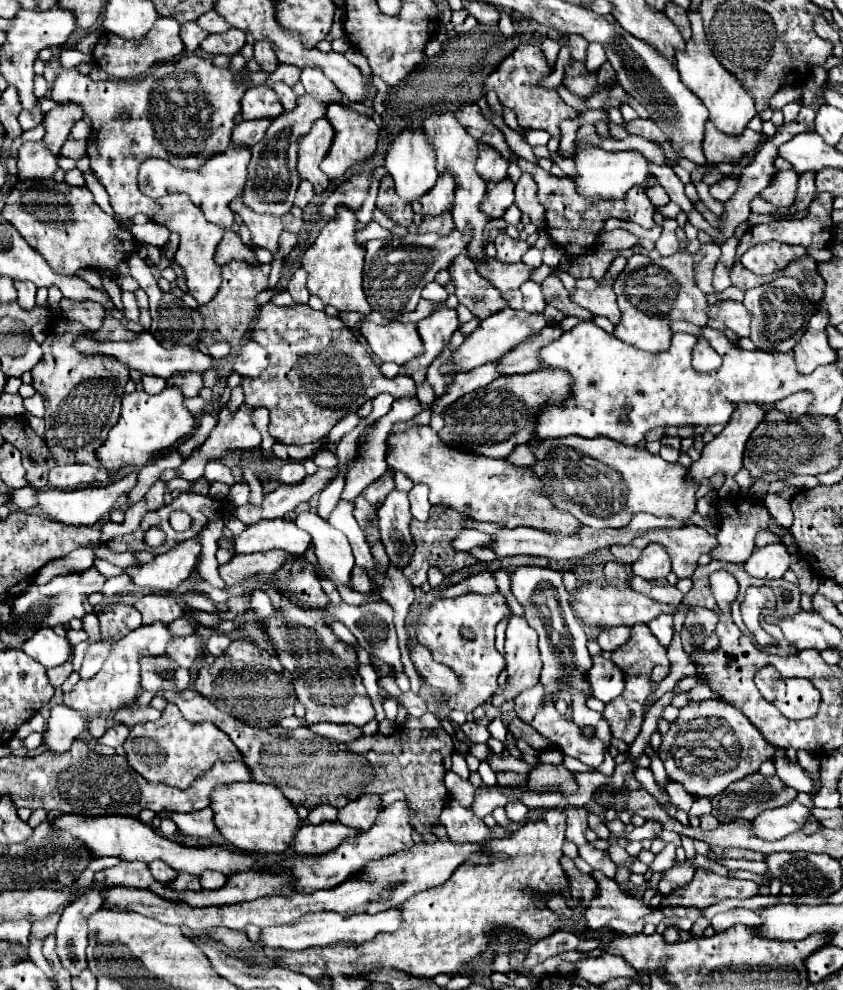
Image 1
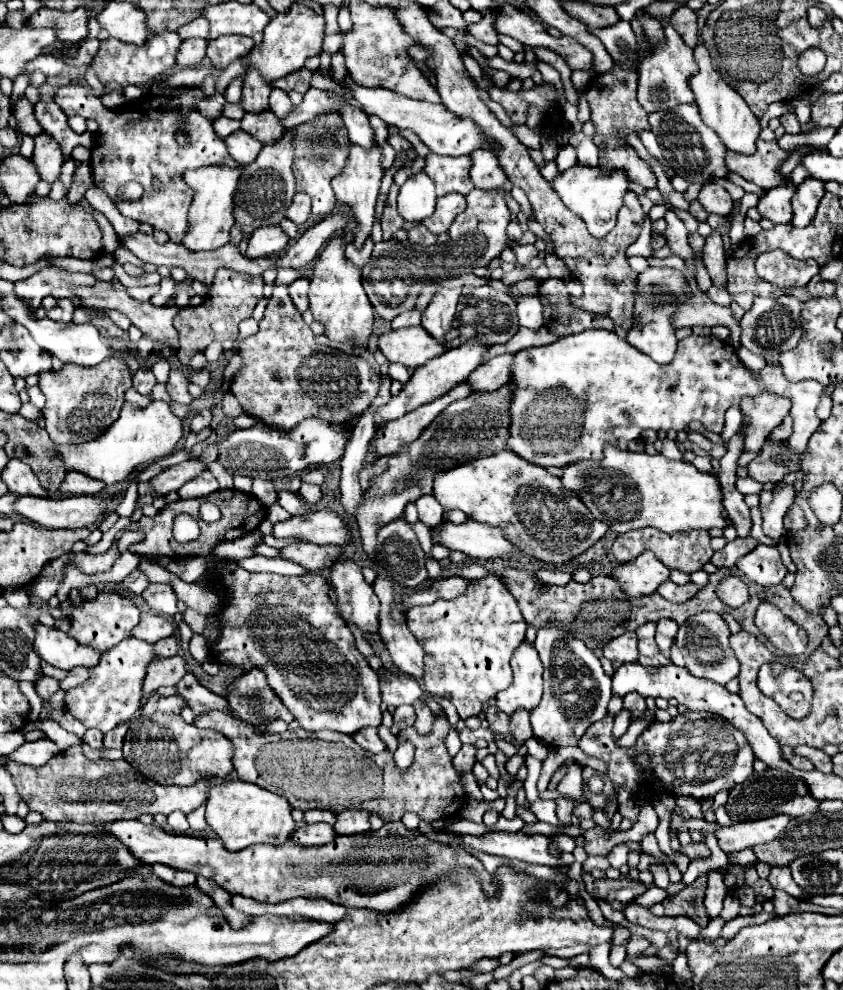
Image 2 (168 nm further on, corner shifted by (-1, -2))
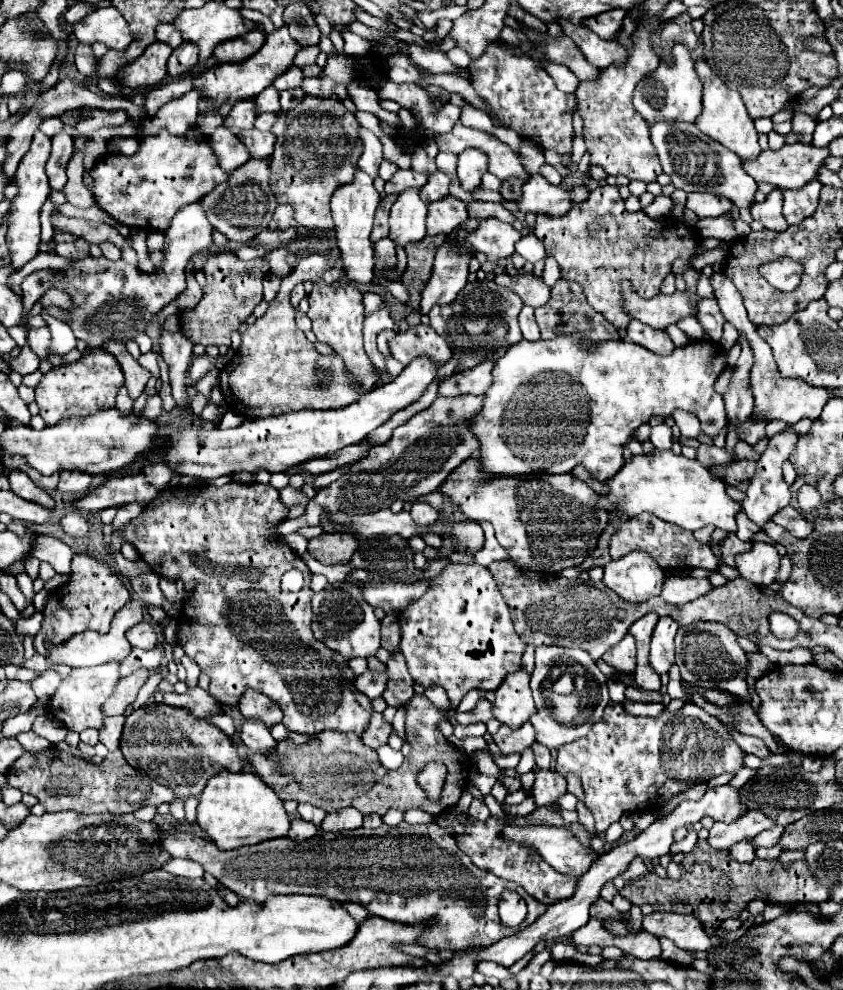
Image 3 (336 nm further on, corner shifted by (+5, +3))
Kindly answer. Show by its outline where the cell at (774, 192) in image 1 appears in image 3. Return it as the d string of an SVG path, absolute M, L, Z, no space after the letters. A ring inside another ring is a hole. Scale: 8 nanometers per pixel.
M774 189L766 195L764 203L756 203L750 207L752 217L760 221L766 229L772 231L784 231L788 227L784 215L782 215L782 191Z

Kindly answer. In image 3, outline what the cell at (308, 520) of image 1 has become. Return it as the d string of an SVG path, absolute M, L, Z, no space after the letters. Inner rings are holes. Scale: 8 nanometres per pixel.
M358 585L342 589L328 587L316 593L312 599L312 611L312 631L316 639L342 653L346 659L376 655L380 647L380 621L374 615L374 607L364 601L362 589Z

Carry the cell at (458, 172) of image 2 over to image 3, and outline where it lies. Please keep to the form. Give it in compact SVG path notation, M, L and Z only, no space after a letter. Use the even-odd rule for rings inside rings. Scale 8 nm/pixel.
M434 171L434 173L430 173L430 177L428 177L428 183L420 189L420 195L422 195L422 199L426 199L426 203L432 203L432 201L436 201L436 199L440 199L440 197L444 197L446 193L448 193L448 187L450 187L450 175L446 175L444 171Z

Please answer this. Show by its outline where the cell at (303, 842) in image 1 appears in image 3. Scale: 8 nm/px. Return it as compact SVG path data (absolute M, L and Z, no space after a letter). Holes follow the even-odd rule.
M294 819L292 821L292 827L288 831L288 837L292 841L304 841L304 839L310 839L318 833L318 827L314 823L308 823L304 819Z

